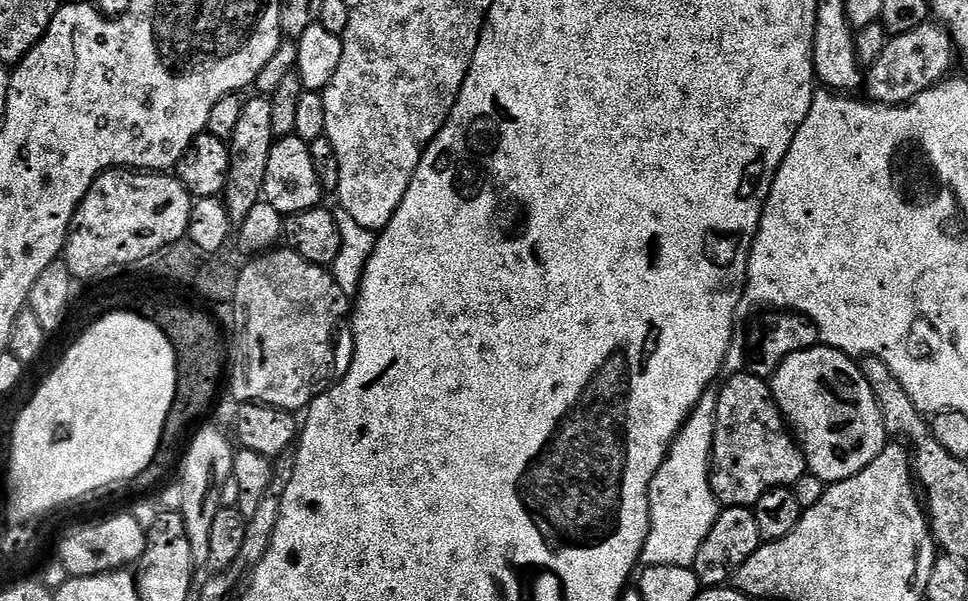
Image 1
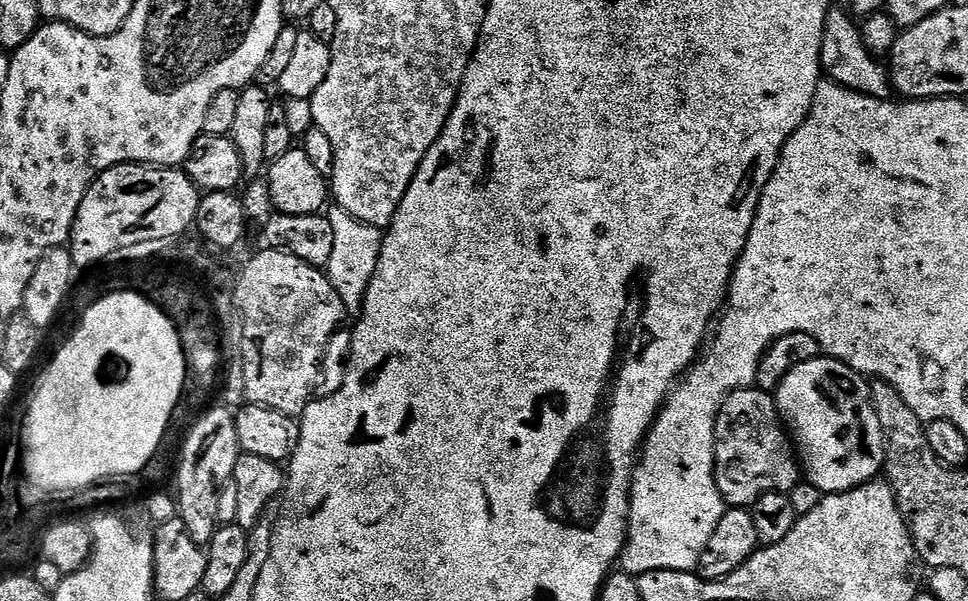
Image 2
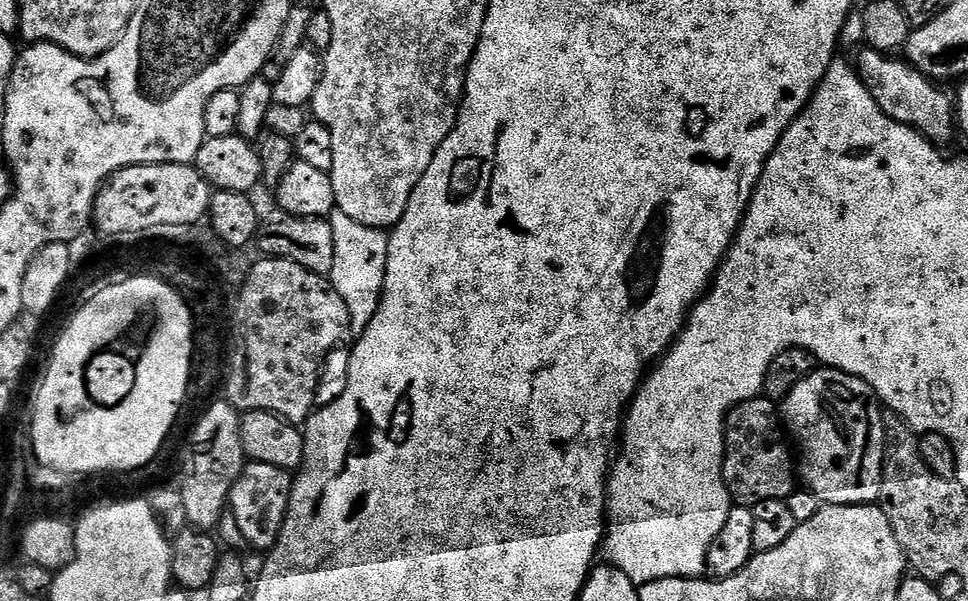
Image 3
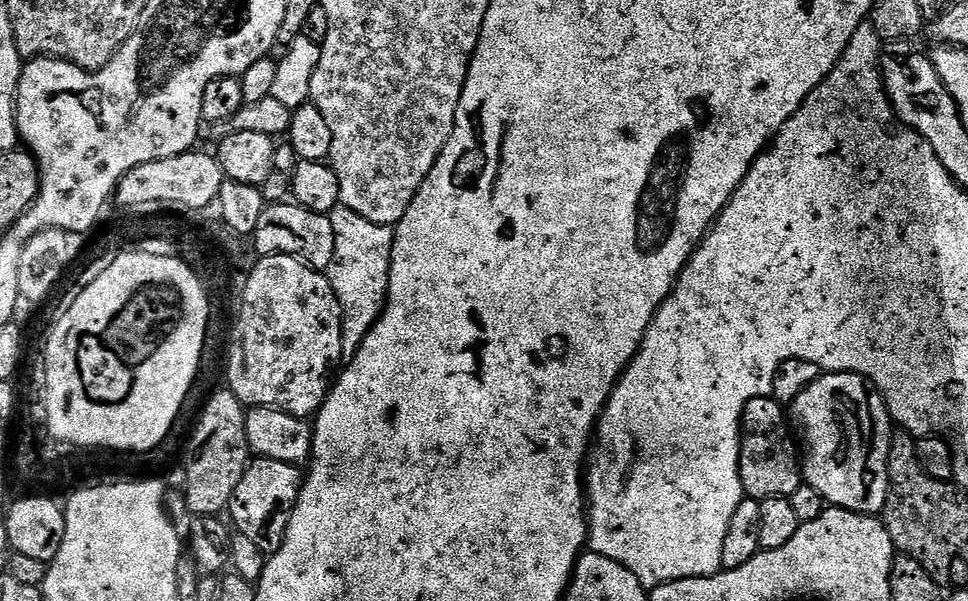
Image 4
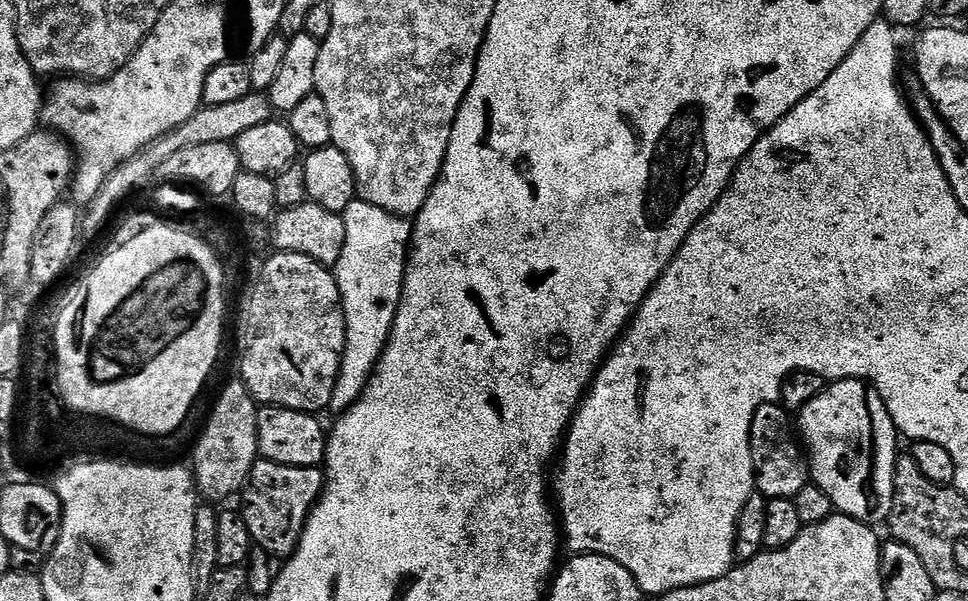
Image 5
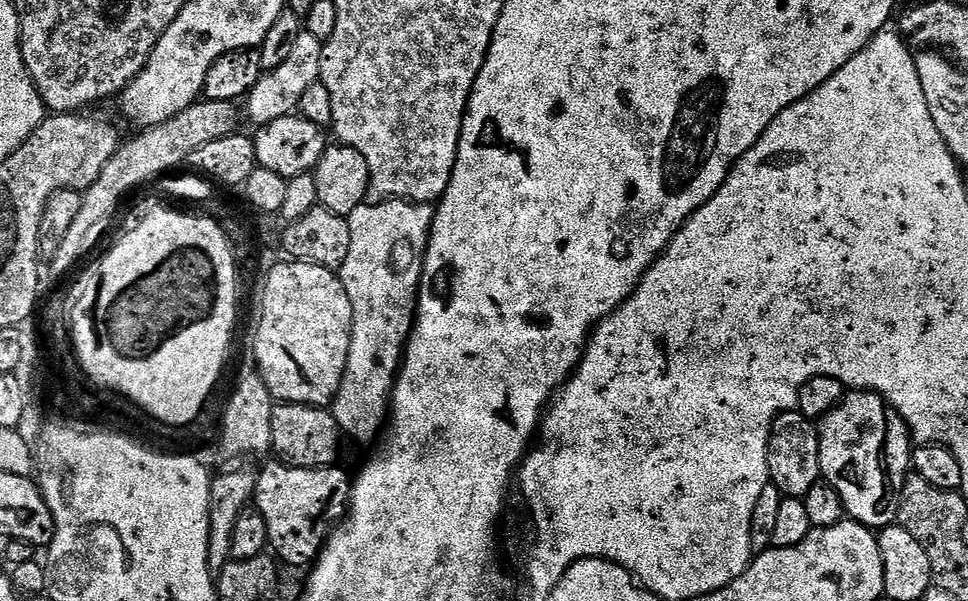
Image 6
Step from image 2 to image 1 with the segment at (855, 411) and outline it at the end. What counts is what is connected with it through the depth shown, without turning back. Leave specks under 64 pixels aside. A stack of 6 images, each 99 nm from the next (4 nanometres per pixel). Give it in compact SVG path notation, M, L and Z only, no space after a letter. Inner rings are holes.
M827 346L808 348L805 352L790 354L776 373L770 377L770 400L775 411L784 415L791 435L798 438L798 447L803 455L807 471L825 485L837 484L854 478L886 447L884 419L880 417L880 405L872 393L872 385L858 371L851 359L843 352Z

